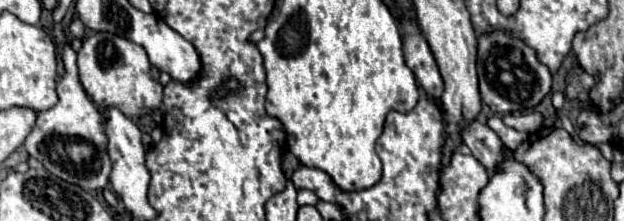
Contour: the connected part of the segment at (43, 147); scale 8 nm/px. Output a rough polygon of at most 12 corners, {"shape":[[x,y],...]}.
{"shape":[[65,45],[59,101],[25,149],[87,191],[109,183],[101,113]]}

